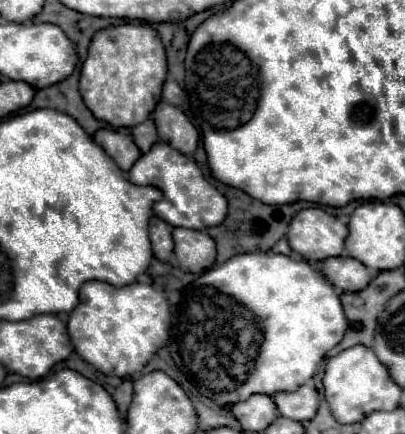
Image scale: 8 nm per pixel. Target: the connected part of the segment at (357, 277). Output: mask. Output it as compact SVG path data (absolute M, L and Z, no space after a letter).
M329 258L323 262L323 276L343 292L359 292L371 282L369 270L353 258Z

